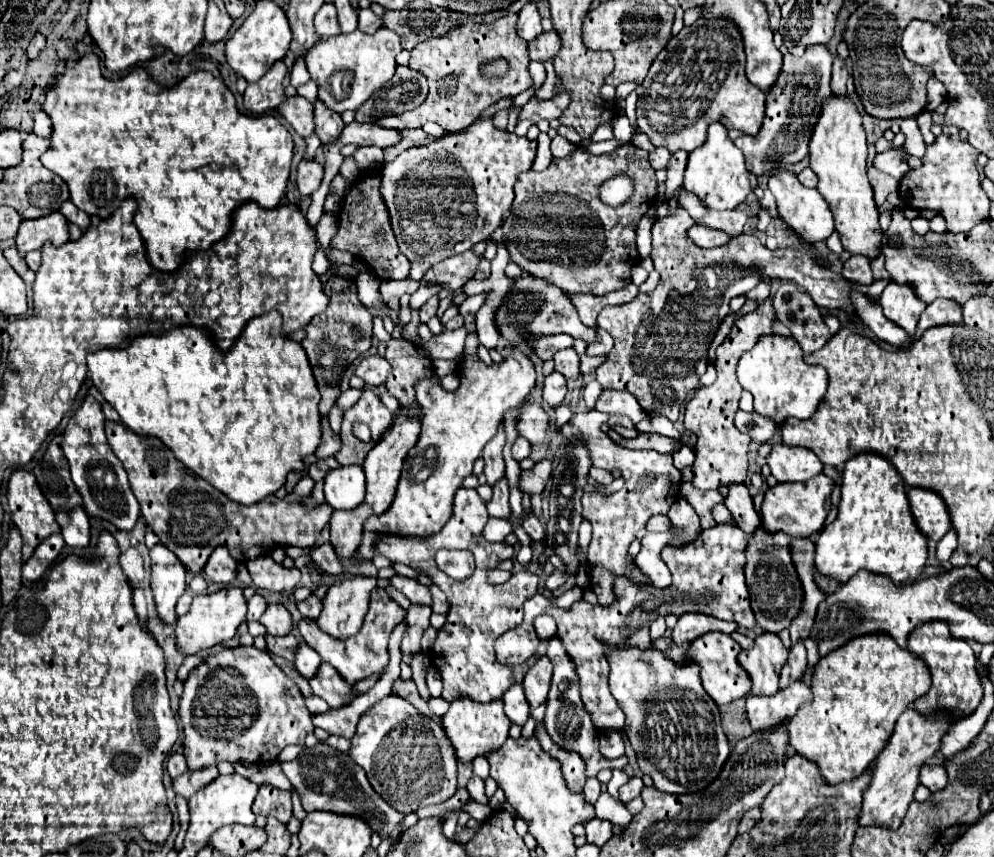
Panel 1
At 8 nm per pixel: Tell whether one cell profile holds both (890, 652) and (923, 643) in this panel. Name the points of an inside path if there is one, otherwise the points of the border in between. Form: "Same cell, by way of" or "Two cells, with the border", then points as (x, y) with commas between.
Two cells, with the border (906, 649), (926, 664), (927, 670), (929, 670), (931, 675), (930, 690), (926, 693), (926, 696), (916, 699), (912, 703), (911, 708)

